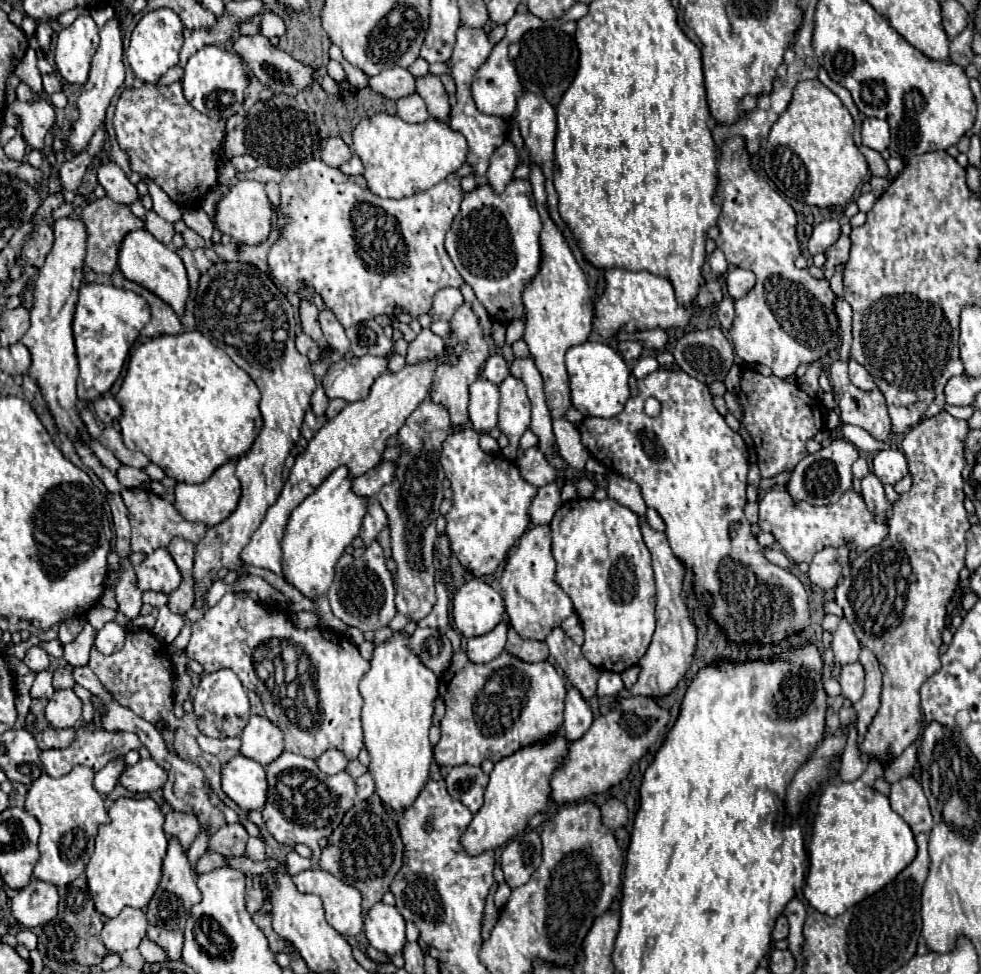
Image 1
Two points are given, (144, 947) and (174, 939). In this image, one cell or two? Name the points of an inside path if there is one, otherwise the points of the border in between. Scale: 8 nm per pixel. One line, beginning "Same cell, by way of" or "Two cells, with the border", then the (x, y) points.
Two cells, with the border (147, 937), (150, 938), (153, 942), (156, 942), (161, 948), (164, 948), (164, 951), (167, 953), (168, 959)

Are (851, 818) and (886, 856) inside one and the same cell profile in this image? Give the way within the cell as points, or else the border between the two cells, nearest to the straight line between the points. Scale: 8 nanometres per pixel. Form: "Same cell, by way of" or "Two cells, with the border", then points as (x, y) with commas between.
Same cell, by way of (878, 829), (882, 837)

